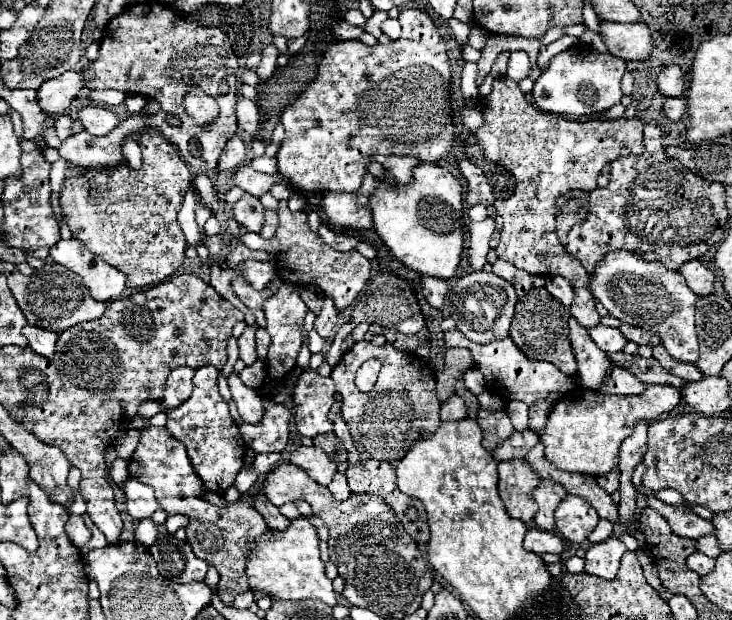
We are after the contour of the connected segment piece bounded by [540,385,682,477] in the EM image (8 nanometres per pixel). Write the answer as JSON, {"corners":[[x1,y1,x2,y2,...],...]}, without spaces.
{"corners":[[648,385,640,395,602,395,590,389,574,389,554,403,546,419,544,433,540,435,544,457,560,471,600,477,618,465,620,443,632,433,634,423,662,417,662,413,678,405,680,397,680,391,672,385]]}

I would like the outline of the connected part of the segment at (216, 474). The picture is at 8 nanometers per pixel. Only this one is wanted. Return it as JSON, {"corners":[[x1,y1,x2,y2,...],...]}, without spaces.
{"corners":[[208,389,206,393,194,393,188,401,184,401,180,407,168,411,166,421,168,431,180,439,186,449,188,457,200,475,200,479,206,483,210,491,226,489,234,483,240,467,242,457,246,455,246,445,242,441,242,435,234,423,234,419,228,413,228,405,222,401,218,389]]}

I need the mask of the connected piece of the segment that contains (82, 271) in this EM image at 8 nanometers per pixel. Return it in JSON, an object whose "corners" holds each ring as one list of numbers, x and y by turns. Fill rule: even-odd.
{"corners":[[60,239,50,247,50,255,54,263,60,263,74,273,82,275,84,285,90,289,90,295,98,301,114,301,120,299,126,289,126,275,120,269,108,265,96,253,90,253,86,245,78,239]]}

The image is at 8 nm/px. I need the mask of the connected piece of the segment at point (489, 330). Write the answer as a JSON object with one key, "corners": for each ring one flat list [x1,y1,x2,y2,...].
{"corners":[[476,271,450,281,448,291,448,311,456,321,456,329,460,329,468,339,476,343,490,343,496,339,504,339,510,333,510,323,516,305,514,287,488,271]]}

